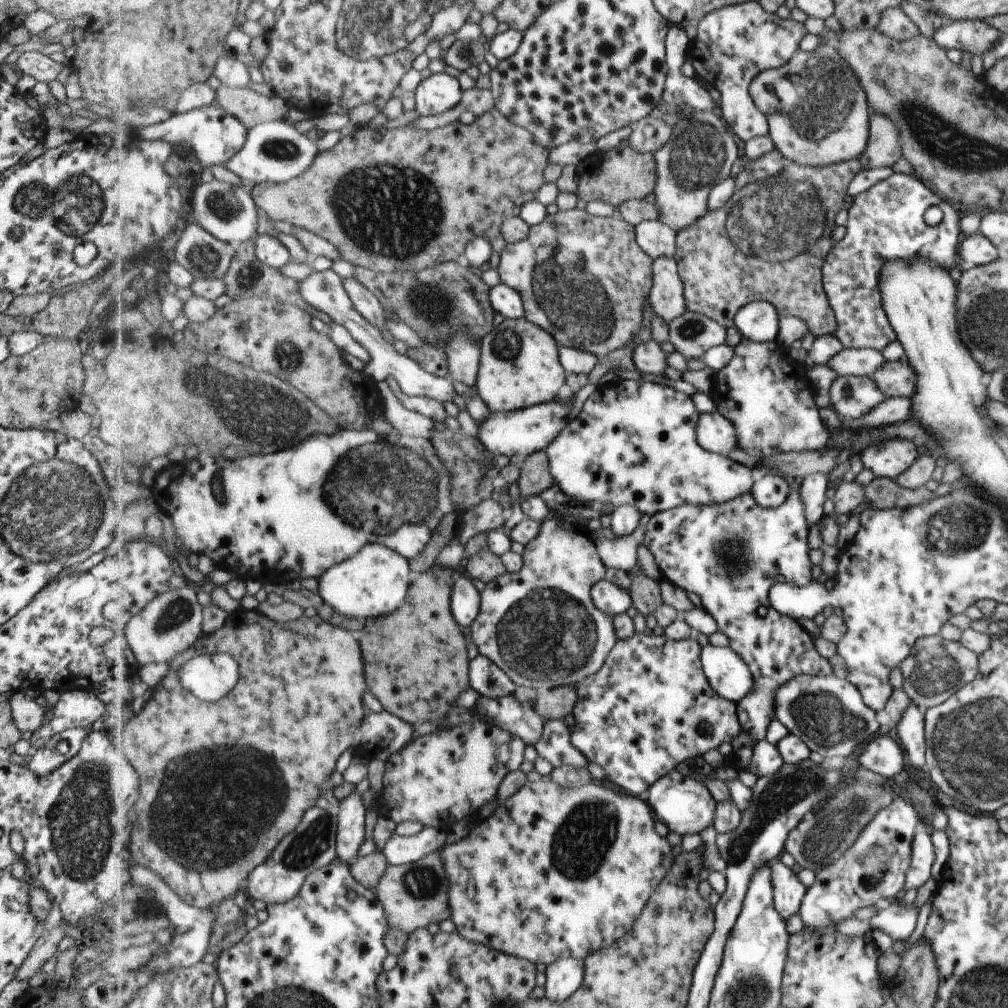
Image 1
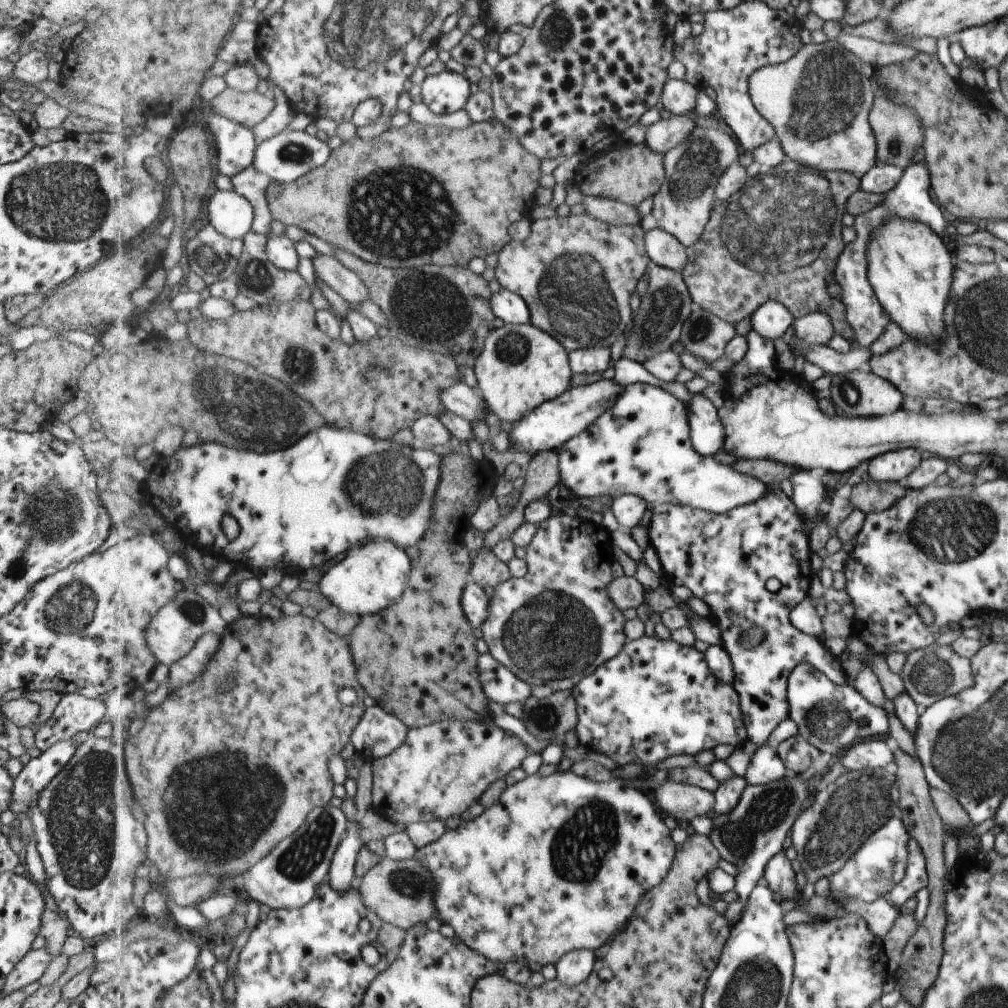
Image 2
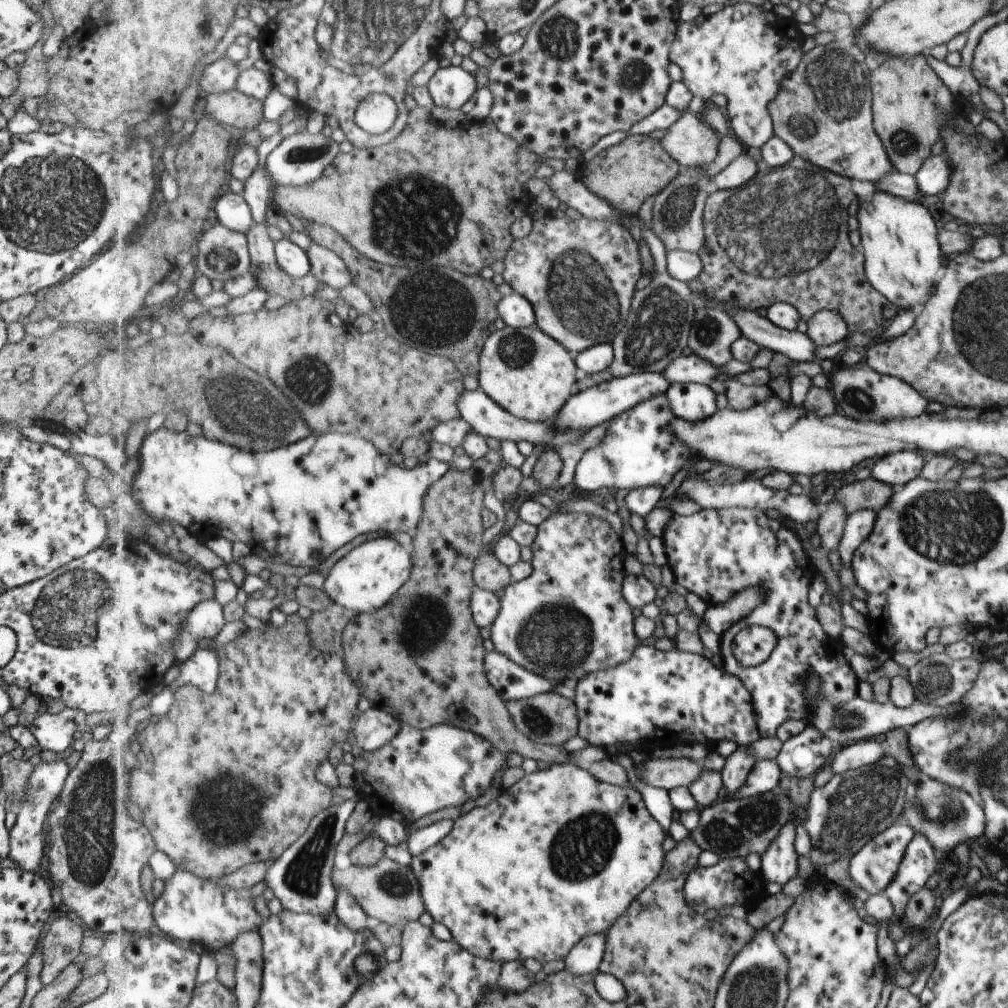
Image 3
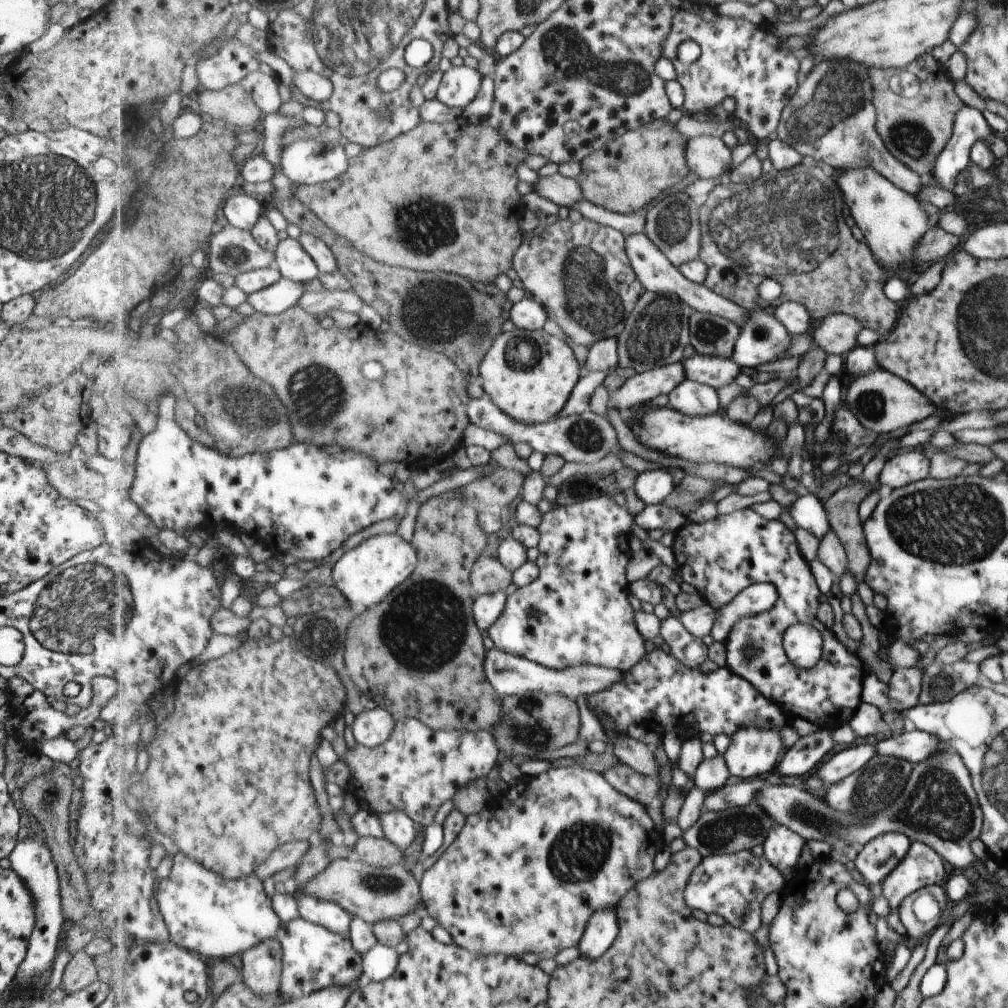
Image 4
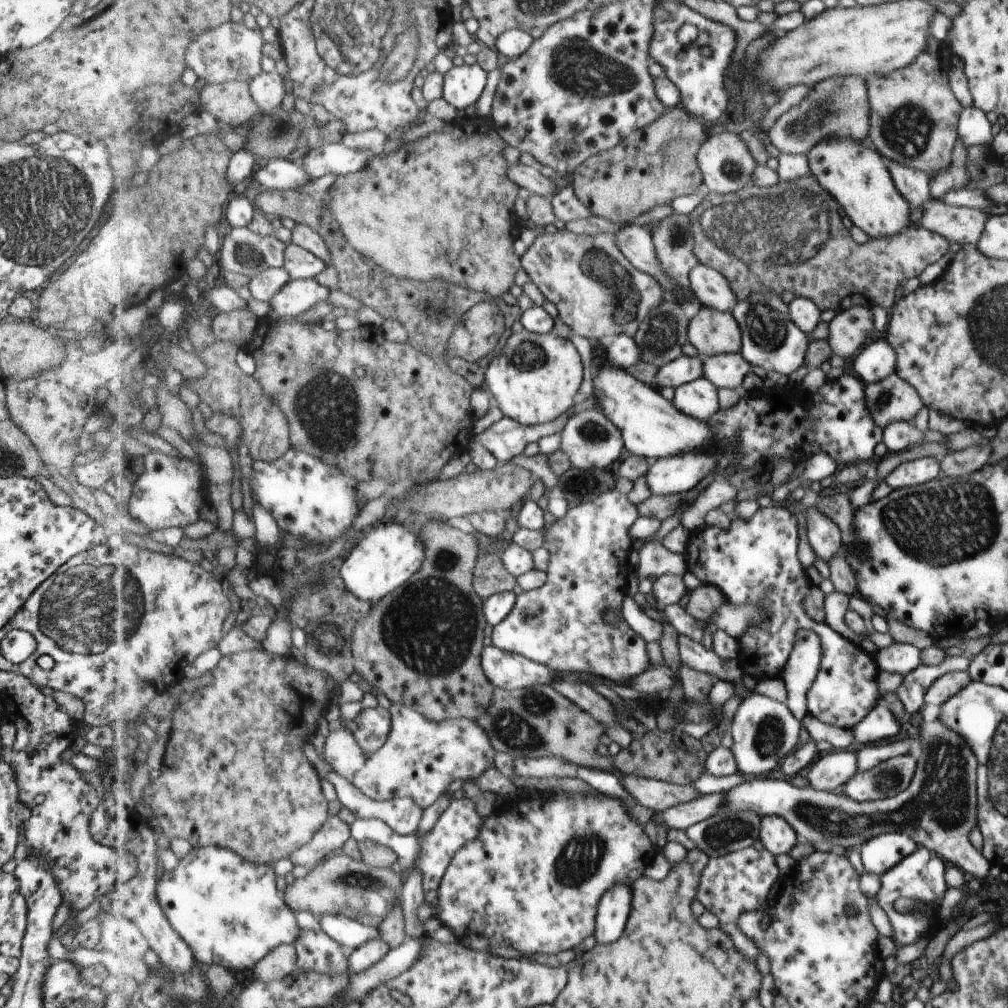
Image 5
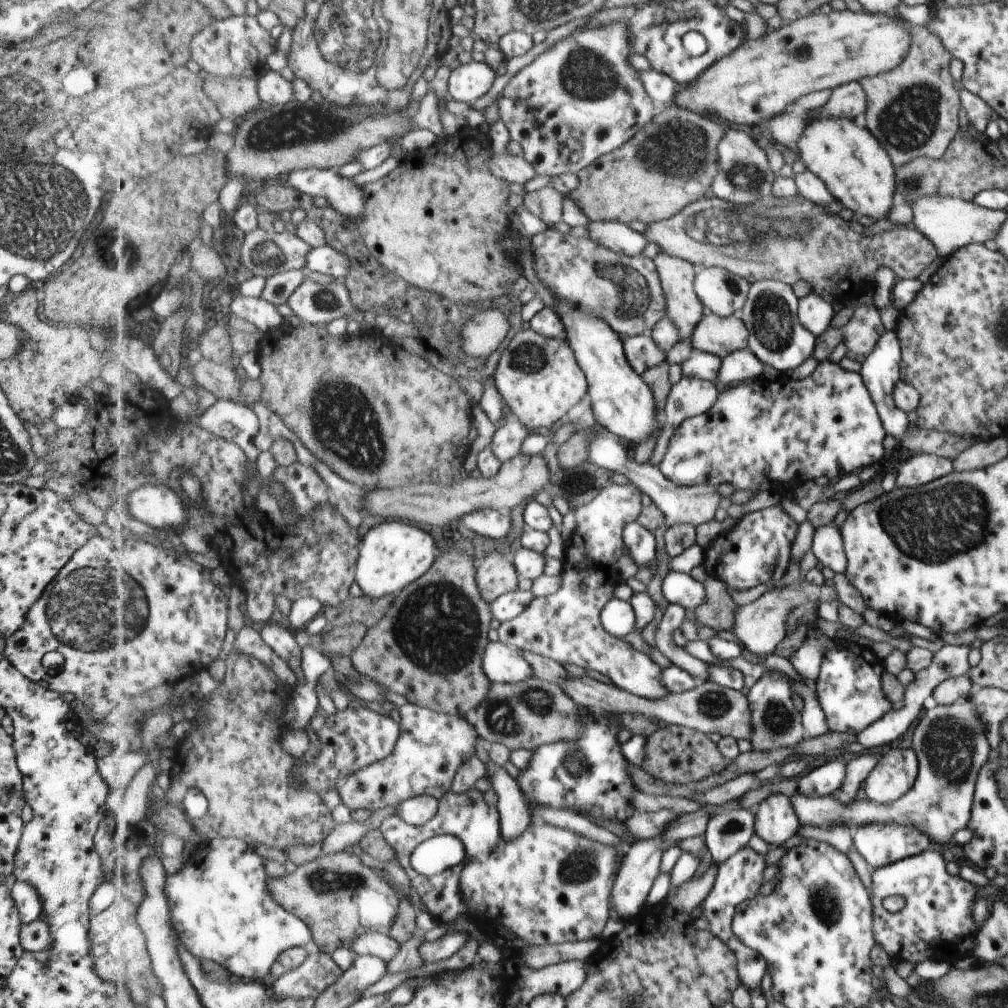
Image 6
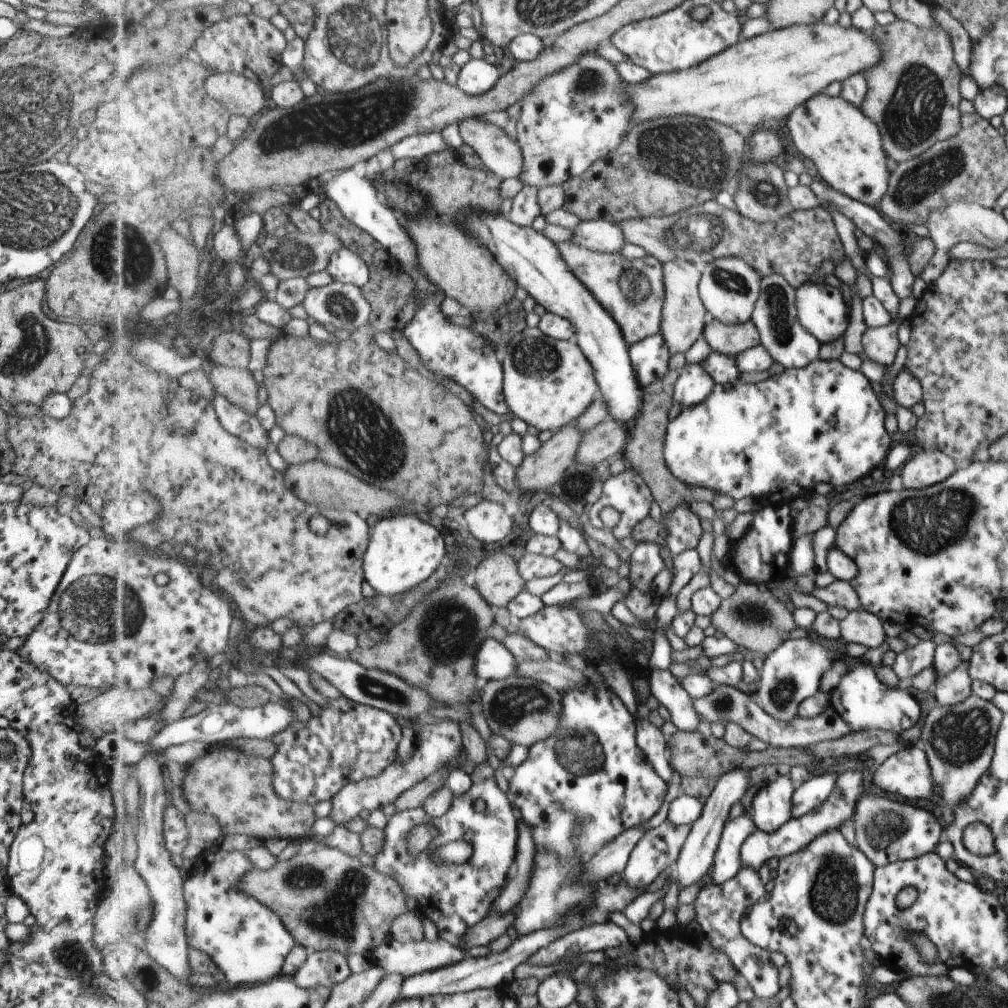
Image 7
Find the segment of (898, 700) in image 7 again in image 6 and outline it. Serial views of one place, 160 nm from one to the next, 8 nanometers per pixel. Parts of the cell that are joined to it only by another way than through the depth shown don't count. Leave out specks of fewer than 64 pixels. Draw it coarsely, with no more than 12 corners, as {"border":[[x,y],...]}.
{"border":[[833,639],[813,694],[831,732],[891,710],[877,656]]}

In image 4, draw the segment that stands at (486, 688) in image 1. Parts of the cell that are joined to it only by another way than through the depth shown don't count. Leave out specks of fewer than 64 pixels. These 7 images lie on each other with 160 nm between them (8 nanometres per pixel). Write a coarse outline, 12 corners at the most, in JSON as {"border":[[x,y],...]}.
{"border":[[497,648],[487,678],[503,698],[533,691],[577,700],[624,672],[599,665],[557,670]]}

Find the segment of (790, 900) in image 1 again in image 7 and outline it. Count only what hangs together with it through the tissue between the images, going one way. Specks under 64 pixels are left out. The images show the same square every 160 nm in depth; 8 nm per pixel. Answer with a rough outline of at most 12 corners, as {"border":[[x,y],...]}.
{"border":[[782,775],[757,790],[749,811],[772,833],[790,819],[793,791]]}

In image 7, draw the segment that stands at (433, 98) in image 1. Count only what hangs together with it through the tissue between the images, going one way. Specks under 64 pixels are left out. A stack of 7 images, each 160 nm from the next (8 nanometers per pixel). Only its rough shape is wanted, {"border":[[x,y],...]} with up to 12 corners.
{"border":[[471,59],[462,67],[458,85],[470,95],[495,88],[498,65]]}

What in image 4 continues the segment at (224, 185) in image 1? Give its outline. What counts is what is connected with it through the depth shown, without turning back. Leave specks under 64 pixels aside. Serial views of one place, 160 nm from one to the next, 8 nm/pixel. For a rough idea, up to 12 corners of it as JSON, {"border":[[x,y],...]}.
{"border":[[239,192],[223,212],[229,224],[251,231],[266,203]]}

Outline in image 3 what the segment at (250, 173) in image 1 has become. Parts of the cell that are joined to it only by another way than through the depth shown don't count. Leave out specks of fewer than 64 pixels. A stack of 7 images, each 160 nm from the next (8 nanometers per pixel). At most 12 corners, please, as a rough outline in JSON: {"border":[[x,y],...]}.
{"border":[[294,134],[269,153],[277,185],[308,188],[341,153],[323,134]]}

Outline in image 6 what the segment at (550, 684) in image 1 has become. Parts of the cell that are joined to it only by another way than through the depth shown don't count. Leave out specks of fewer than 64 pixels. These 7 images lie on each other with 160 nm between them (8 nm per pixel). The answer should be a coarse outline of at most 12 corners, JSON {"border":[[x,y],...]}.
{"border":[[610,483],[576,508],[561,590],[536,597],[498,638],[672,694],[663,668],[609,634],[601,612],[624,581],[623,532],[642,491]]}

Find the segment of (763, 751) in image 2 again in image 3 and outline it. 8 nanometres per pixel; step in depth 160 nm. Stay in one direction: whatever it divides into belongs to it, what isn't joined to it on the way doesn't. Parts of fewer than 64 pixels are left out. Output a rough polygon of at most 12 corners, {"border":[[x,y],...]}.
{"border":[[759,759],[741,791],[727,801],[773,790],[781,771],[772,759]]}

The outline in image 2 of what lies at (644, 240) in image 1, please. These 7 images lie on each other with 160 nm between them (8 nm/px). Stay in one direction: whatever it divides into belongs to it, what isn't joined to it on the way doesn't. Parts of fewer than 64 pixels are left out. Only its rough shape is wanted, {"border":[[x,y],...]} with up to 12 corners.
{"border":[[663,228],[646,232],[657,265],[683,273],[687,247]]}

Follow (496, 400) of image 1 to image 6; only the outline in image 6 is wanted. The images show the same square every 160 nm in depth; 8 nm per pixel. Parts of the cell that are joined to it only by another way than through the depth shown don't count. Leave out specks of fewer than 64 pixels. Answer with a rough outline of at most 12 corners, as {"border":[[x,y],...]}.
{"border":[[531,327],[494,382],[515,419],[554,428],[590,391],[568,340]]}

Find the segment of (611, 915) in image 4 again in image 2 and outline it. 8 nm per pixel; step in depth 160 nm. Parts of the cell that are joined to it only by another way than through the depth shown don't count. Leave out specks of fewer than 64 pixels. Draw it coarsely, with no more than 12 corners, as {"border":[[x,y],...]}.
{"border":[[595,951],[569,952],[555,965],[556,978],[571,988],[595,967]]}

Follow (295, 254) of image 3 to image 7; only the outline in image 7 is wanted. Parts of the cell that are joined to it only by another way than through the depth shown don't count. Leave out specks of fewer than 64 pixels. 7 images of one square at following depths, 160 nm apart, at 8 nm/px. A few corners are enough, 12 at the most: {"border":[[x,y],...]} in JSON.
{"border":[[348,247],[332,254],[334,280],[361,288],[371,280],[370,265]]}

